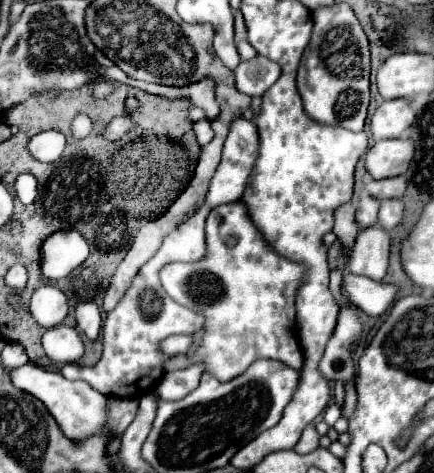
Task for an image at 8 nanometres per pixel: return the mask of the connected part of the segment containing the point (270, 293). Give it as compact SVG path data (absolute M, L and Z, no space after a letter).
M237 201L235 205L219 205L207 217L207 249L209 255L199 263L169 263L161 269L163 289L181 305L197 309L205 317L205 337L201 347L193 357L179 355L169 361L165 371L183 369L193 363L205 363L205 369L213 373L219 381L231 381L239 377L253 361L273 359L281 361L293 369L303 367L303 353L299 349L299 339L295 333L295 293L305 281L307 267L279 255L261 235L261 231L251 221L247 207Z

